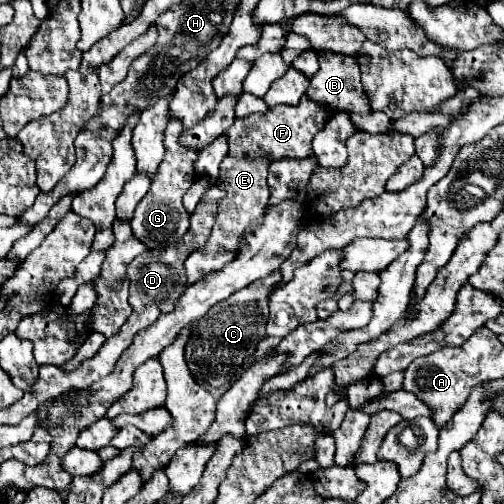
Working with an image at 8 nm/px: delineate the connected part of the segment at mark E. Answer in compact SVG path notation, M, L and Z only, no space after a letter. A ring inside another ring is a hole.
M226 156L220 164L220 176L216 186L220 190L226 192L226 196L222 200L218 200L218 214L216 214L216 222L212 228L212 234L206 242L206 246L194 250L194 254L190 254L184 262L186 266L186 276L188 276L188 284L196 282L202 274L208 274L210 270L220 270L226 262L234 260L236 252L238 252L238 240L242 238L246 228L256 228L262 222L262 214L264 208L268 204L268 184L266 184L266 174L268 174L268 158L230 158Z

